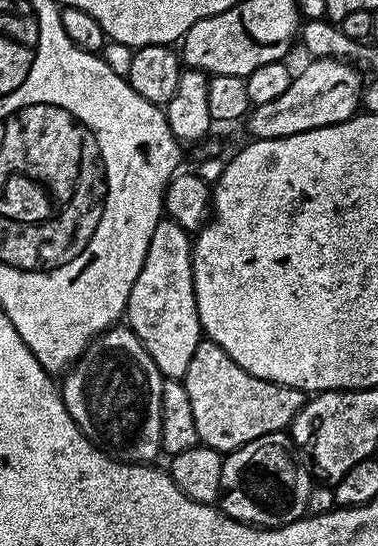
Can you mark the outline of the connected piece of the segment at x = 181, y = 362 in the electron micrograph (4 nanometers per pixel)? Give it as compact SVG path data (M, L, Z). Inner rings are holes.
M169 219L156 223L148 255L144 255L144 267L140 267L140 275L136 275L128 295L124 321L144 343L163 378L185 378L188 363L192 363L192 354L204 340L204 334L196 307L192 237L180 223Z

